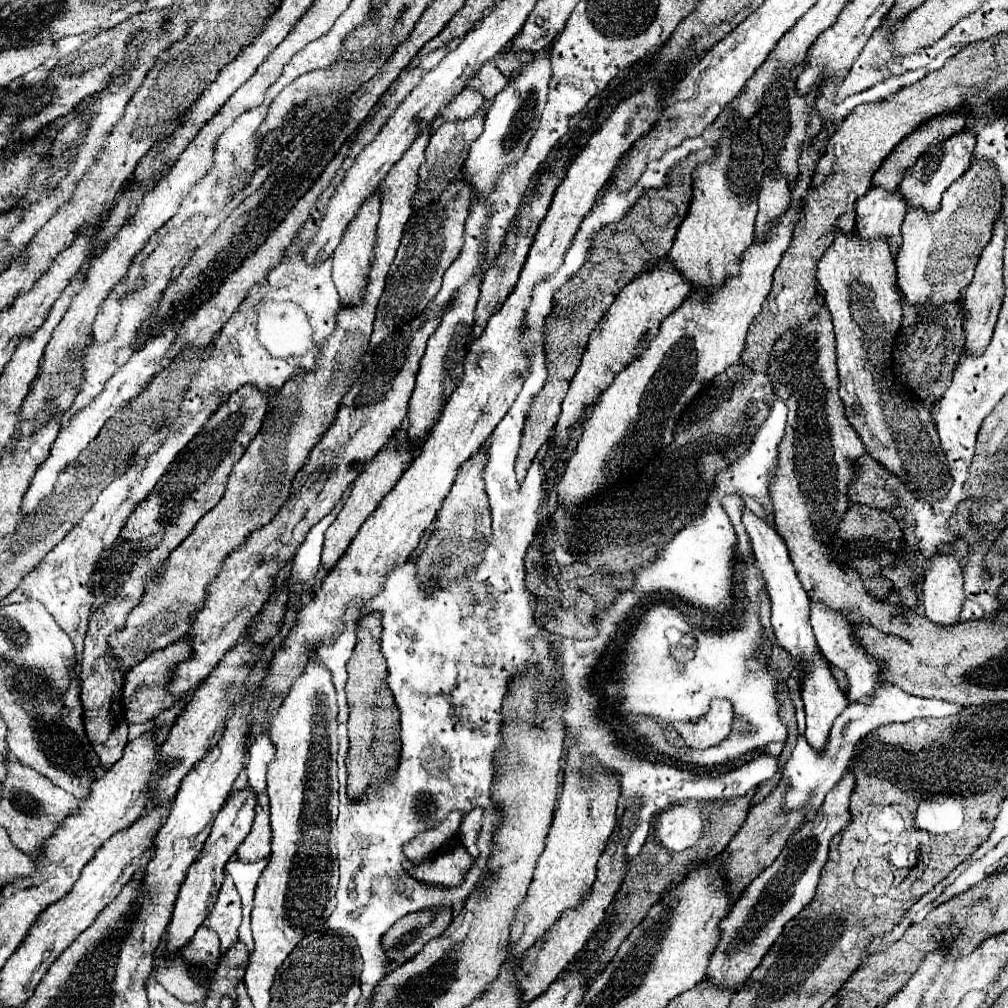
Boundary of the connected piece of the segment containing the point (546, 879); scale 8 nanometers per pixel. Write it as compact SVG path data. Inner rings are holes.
M577 771L565 773L559 809L555 811L543 855L539 857L539 863L535 867L527 897L523 899L519 909L515 909L515 919L509 929L509 959L521 957L547 933L547 929L551 929L551 925L567 909L579 907L591 893L591 885L597 877L597 861L617 825L617 799L617 777L595 773L593 783L587 785Z

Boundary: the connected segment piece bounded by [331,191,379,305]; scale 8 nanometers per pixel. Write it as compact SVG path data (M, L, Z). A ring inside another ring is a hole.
M379 191L371 193L363 201L363 205L355 213L355 217L349 221L349 225L347 225L343 237L341 237L339 247L331 255L333 281L335 281L337 291L339 291L345 305L355 305L359 301L359 291L367 283L367 273L369 273L369 267L371 267L371 261L373 261L373 245L375 245L377 221L379 221Z

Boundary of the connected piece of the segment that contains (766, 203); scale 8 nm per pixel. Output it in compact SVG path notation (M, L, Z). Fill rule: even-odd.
M765 175L759 189L759 213L755 223L755 237L763 239L769 231L769 223L775 221L789 205L789 183L785 177Z

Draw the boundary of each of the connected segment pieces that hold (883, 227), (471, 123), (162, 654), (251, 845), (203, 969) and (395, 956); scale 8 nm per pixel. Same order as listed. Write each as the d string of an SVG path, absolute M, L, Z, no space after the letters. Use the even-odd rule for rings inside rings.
M871 187L863 197L857 201L857 231L863 237L887 237L887 239L901 239L901 223L905 219L909 205L899 189L885 191L883 187Z
M479 109L473 117L469 119L457 119L457 121L443 121L439 125L439 129L431 135L431 141L427 145L425 157L427 161L423 163L423 167L419 169L419 191L413 199L413 211L419 211L421 207L427 205L427 201L435 201L439 197L439 193L443 193L443 189L449 185L451 179L457 177L457 173L461 171L469 147L471 143L483 133L483 121L485 121L485 109Z
M179 639L177 643L173 643L173 645L165 647L165 649L159 649L155 653L149 653L133 671L129 671L125 675L121 701L123 701L123 709L125 709L123 717L125 717L127 725L151 721L163 709L167 709L167 707L173 705L173 699L165 693L165 685L167 685L167 679L169 679L169 669L173 665L179 665L179 661L187 659L189 651L191 651L191 647L189 647L187 639Z
M265 791L257 793L255 805L257 819L253 821L253 829L239 845L237 855L241 861L261 861L271 853L271 821L269 821L269 797Z
M201 927L197 931L197 937L193 937L193 941L173 961L167 961L167 959L161 961L161 957L157 957L157 969L155 969L157 981L183 1003L201 1003L207 999L207 989L211 987L219 957L221 957L221 951L219 951L217 933L207 927Z
M451 909L409 913L383 935L383 949L393 963L403 965L415 957L425 947L425 943L439 937L449 923Z

